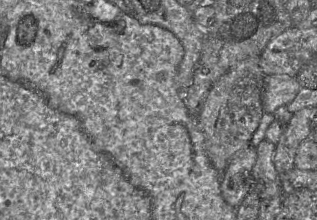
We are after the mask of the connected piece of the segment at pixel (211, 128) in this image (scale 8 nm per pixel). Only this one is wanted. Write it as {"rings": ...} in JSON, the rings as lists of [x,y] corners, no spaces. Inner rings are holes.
{"rings":[[[260,56],[248,57],[221,76],[209,90],[198,116],[207,156],[221,174],[231,159],[251,144],[253,134],[265,112],[262,104],[265,76],[260,68],[259,58]]]}

